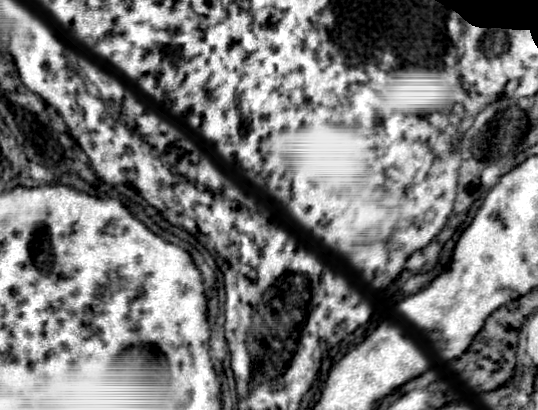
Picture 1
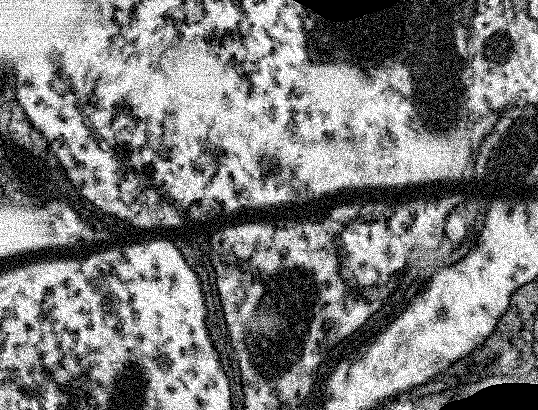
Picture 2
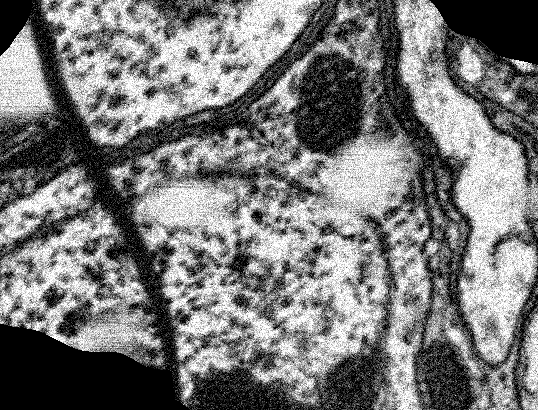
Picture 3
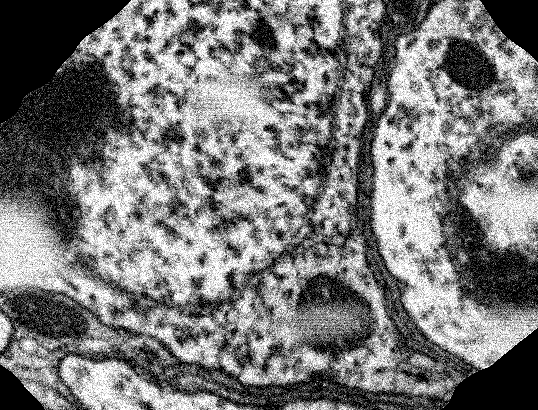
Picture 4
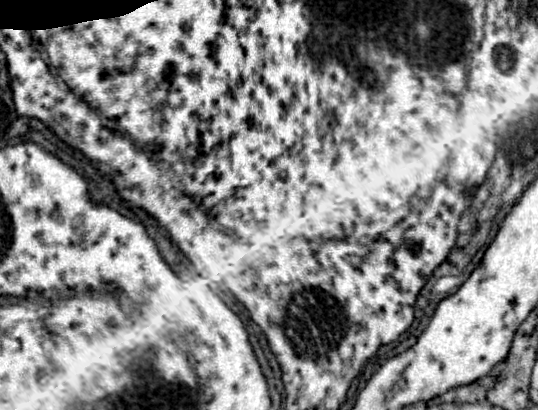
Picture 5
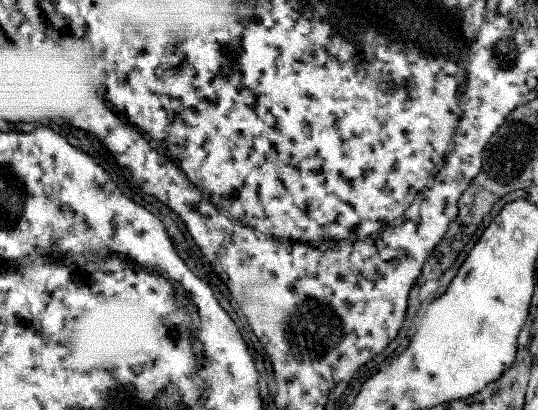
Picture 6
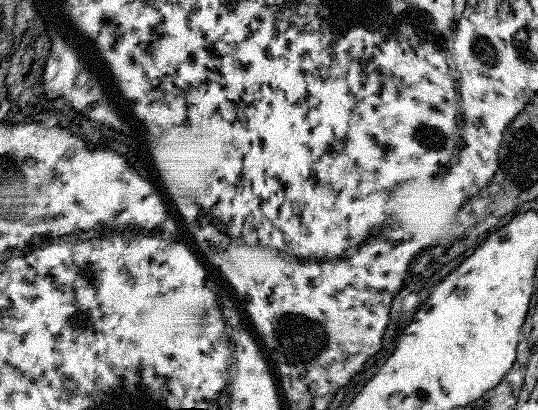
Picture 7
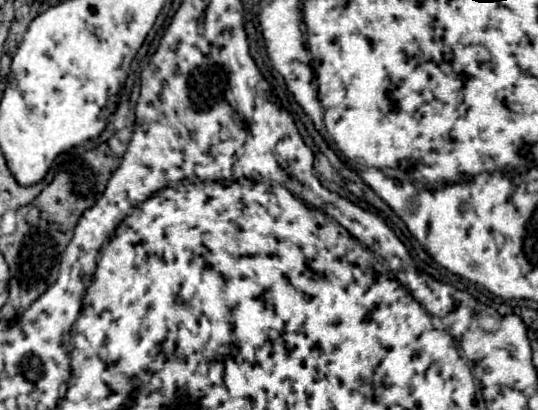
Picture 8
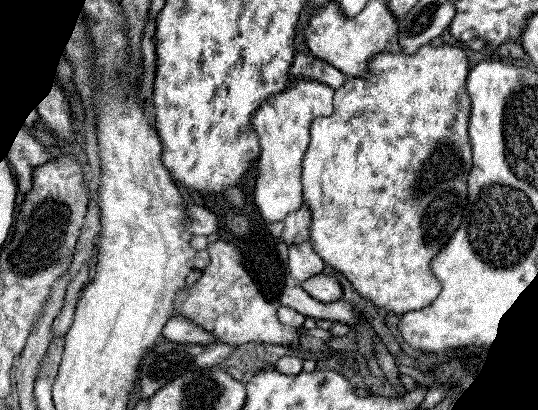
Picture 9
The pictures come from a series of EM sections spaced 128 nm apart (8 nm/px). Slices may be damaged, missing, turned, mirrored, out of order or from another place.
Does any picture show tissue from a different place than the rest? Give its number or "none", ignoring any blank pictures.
9

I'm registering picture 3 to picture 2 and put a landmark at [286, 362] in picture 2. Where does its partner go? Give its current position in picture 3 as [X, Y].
[346, 68]

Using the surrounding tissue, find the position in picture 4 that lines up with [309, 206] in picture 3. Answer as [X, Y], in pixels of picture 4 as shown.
[257, 257]

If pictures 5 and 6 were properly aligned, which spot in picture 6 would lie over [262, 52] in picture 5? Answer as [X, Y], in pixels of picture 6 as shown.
[260, 57]

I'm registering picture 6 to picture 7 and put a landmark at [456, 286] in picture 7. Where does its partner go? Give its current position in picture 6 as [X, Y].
[461, 281]

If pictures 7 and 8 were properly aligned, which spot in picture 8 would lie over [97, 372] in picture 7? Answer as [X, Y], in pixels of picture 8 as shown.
[449, 25]

